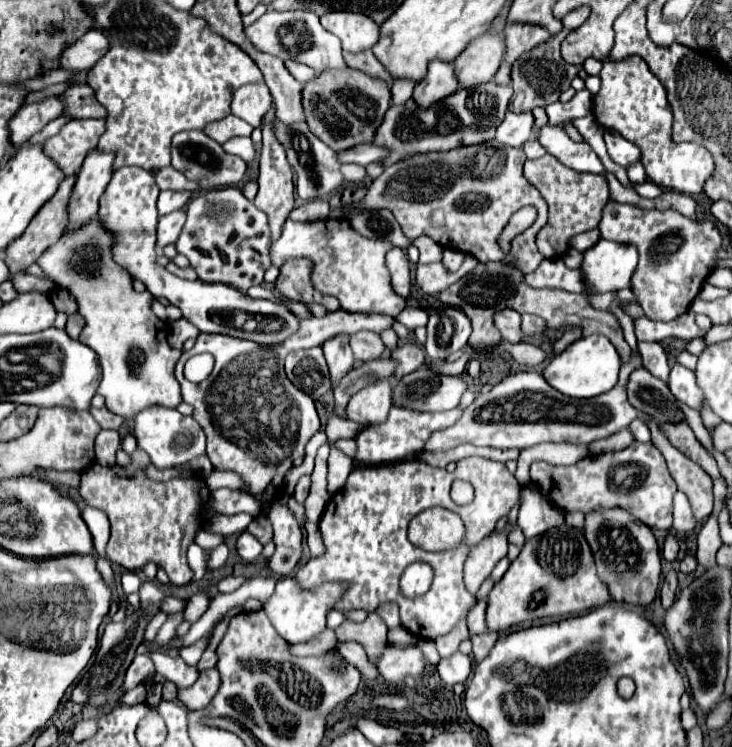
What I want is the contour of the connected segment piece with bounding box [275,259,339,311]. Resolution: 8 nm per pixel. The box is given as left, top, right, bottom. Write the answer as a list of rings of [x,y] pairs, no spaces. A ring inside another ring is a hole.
[[[291,259],[281,267],[281,275],[277,279],[277,291],[289,299],[301,301],[301,303],[321,303],[329,311],[339,309],[337,297],[317,293],[317,289],[311,283],[313,263],[309,259]]]

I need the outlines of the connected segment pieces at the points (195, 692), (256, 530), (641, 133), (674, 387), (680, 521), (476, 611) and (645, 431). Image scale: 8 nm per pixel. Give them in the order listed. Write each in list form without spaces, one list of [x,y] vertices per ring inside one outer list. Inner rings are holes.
[[[205,669],[199,673],[199,679],[189,687],[179,691],[179,699],[187,709],[205,709],[205,705],[211,703],[215,693],[219,691],[219,671]]]
[[[255,517],[253,521],[251,521],[251,525],[247,527],[247,531],[251,533],[251,535],[255,535],[263,545],[265,543],[269,543],[271,539],[273,539],[273,529],[271,529],[271,523],[269,523],[269,519],[267,517]]]
[[[635,55],[621,61],[605,61],[601,69],[601,91],[593,97],[593,115],[603,129],[617,131],[641,149],[641,163],[647,177],[679,193],[701,193],[707,177],[715,171],[713,157],[699,143],[673,143],[673,113],[661,81],[647,69],[647,63]]]
[[[673,365],[669,373],[669,389],[677,397],[677,401],[689,405],[691,409],[701,411],[703,393],[695,383],[695,373],[683,365]]]
[[[677,491],[673,497],[673,531],[679,535],[691,535],[697,521],[693,517],[691,501],[685,497],[683,491]]]
[[[487,599],[477,601],[477,605],[471,609],[467,625],[469,625],[469,633],[485,633],[487,631],[487,621],[485,621],[485,609],[487,609]]]
[[[635,419],[635,421],[629,425],[629,431],[631,431],[631,435],[635,437],[635,441],[641,441],[641,443],[649,443],[649,441],[651,441],[649,427],[647,427],[641,419]]]

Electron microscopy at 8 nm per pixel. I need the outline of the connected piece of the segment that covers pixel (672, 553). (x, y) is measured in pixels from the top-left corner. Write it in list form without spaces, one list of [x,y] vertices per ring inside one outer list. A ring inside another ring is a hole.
[[[668,531],[668,536],[664,542],[662,555],[664,559],[670,563],[674,562],[678,558],[679,544],[676,542],[675,537]]]

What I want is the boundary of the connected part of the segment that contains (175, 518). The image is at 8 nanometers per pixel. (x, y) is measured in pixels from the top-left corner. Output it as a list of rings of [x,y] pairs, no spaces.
[[[137,449],[131,455],[131,459],[133,463],[129,467],[119,467],[119,465],[103,467],[95,463],[93,467],[81,473],[81,487],[79,487],[81,497],[85,499],[87,505],[105,511],[111,521],[111,539],[107,543],[107,557],[111,563],[117,563],[129,571],[141,569],[151,559],[153,563],[161,565],[167,571],[173,585],[187,585],[193,579],[193,571],[187,563],[185,549],[193,541],[197,527],[201,527],[201,517],[199,517],[201,515],[201,499],[199,499],[201,481],[197,481],[195,477],[189,477],[189,479],[179,477],[167,483],[151,483],[143,475],[143,467],[149,465],[149,457],[141,449]]]

